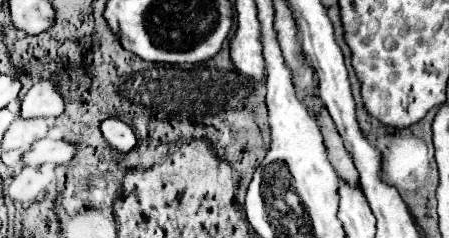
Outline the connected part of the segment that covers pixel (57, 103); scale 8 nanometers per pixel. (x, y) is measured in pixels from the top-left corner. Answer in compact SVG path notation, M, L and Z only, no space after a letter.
M39 80L21 102L23 118L39 118L39 116L59 116L65 106L65 96L59 92L53 80Z

